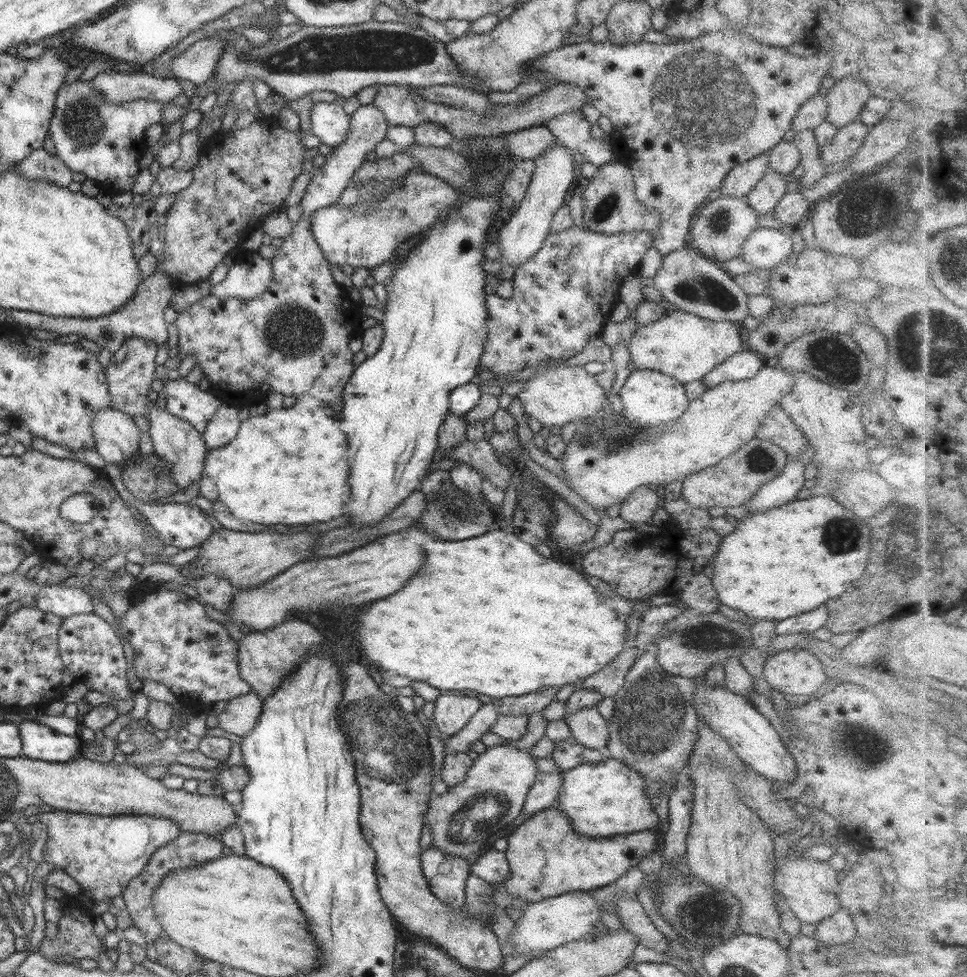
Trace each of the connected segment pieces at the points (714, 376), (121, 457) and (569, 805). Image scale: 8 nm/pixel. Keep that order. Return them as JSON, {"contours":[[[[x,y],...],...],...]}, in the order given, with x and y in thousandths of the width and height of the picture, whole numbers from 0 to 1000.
{"contours":[[[[769,357],[754,364],[747,373],[741,373],[726,389],[732,398],[749,390],[775,389],[794,372],[795,369],[784,361]]],[[[118,417],[100,420],[94,428],[98,461],[108,473],[127,477],[144,468],[144,444],[139,430]]],[[[628,775],[617,781],[602,781],[580,792],[582,803],[575,826],[584,831],[601,855],[634,857],[678,849],[683,835],[668,815],[668,797],[649,781]]]]}

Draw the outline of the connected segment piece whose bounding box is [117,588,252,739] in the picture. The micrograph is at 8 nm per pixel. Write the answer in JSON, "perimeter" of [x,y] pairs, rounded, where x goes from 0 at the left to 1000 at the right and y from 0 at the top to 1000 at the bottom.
{"perimeter":[[[159,604],[143,606],[137,620],[121,635],[126,653],[140,666],[139,686],[141,692],[155,698],[165,698],[173,702],[186,715],[190,723],[195,723],[199,731],[194,734],[192,748],[203,756],[212,753],[213,736],[217,730],[225,730],[233,718],[261,708],[260,702],[250,696],[246,680],[246,657],[238,650],[234,642],[213,629],[211,618],[205,613],[182,604]]]}

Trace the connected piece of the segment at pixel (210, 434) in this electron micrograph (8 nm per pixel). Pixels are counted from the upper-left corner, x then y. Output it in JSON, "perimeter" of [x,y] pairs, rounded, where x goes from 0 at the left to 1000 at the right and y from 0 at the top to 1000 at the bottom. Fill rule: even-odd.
{"perimeter":[[[230,415],[210,442],[210,449],[215,460],[230,459],[238,454],[244,448],[250,434],[248,427],[244,418]]]}

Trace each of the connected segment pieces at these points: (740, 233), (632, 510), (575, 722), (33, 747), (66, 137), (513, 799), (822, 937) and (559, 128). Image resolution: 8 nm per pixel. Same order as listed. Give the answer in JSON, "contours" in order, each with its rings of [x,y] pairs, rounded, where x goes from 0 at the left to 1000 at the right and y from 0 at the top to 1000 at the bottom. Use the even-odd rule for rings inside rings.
{"contours":[[[[745,202],[727,210],[718,222],[710,251],[728,263],[752,267],[765,262],[768,250],[784,232],[785,220],[770,203]]],[[[664,497],[659,499],[642,516],[641,530],[649,535],[672,535],[680,522],[680,506],[678,497]]],[[[603,725],[584,733],[584,739],[593,754],[606,766],[627,769],[630,760],[630,738],[617,726]]],[[[25,736],[20,740],[24,754],[24,774],[51,781],[77,779],[83,768],[83,754],[59,750],[48,742]]],[[[79,83],[62,89],[57,115],[51,129],[51,139],[59,160],[74,176],[89,179],[99,185],[105,195],[112,193],[135,197],[137,189],[146,178],[144,163],[152,154],[149,133],[165,126],[170,105],[163,102],[137,102],[116,106],[105,100],[92,84]]],[[[529,760],[505,765],[495,772],[480,798],[463,806],[460,813],[447,814],[440,833],[447,852],[447,865],[461,874],[492,880],[492,876],[501,872],[505,858],[513,856],[515,850],[538,833],[556,790],[553,779],[547,768],[535,766]]],[[[870,929],[845,945],[841,960],[858,968],[879,965],[885,960],[885,949],[881,940],[877,930]]],[[[585,116],[573,120],[563,130],[576,141],[576,145],[585,151],[598,154],[604,160],[603,165],[614,170],[625,170],[636,161],[631,147],[612,139],[611,128],[601,116]]]]}

